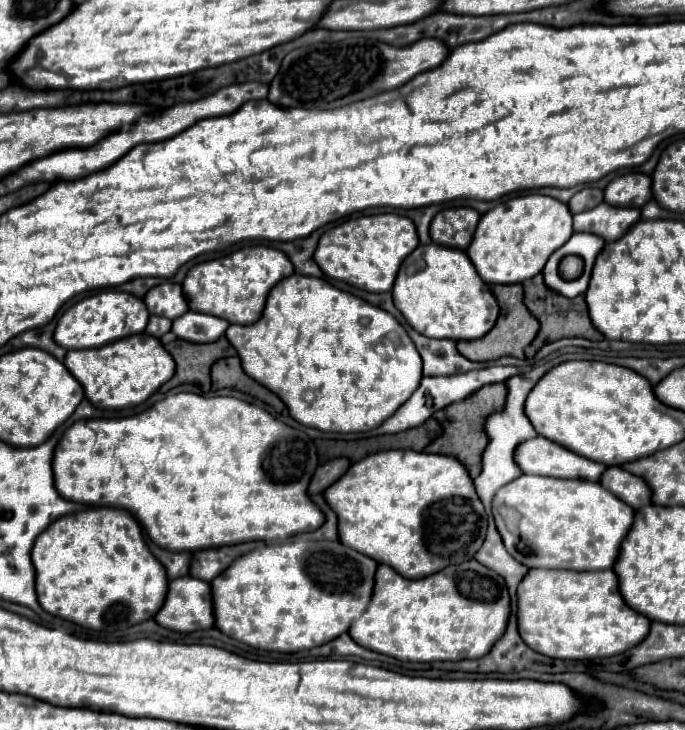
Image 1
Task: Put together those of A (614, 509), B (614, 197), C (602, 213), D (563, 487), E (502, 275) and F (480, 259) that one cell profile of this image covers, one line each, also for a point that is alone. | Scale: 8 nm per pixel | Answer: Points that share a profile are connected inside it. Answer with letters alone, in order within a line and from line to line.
A D
B
C
E F

